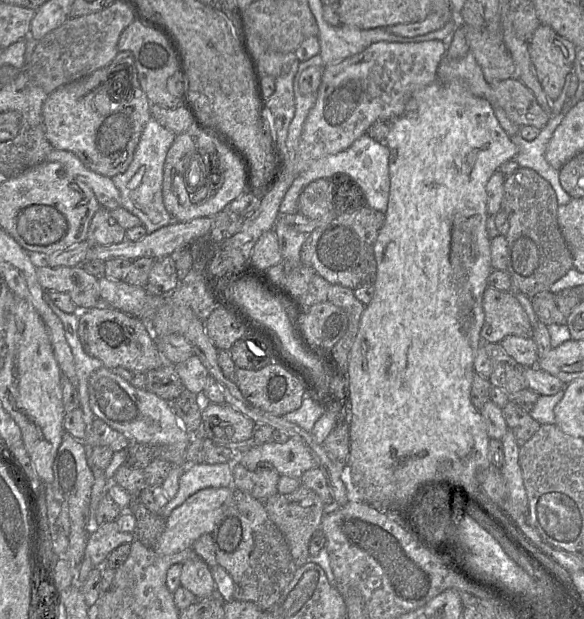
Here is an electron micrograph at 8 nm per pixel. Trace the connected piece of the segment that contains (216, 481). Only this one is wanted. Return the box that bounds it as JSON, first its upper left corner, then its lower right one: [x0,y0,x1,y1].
[156,462,233,519]

